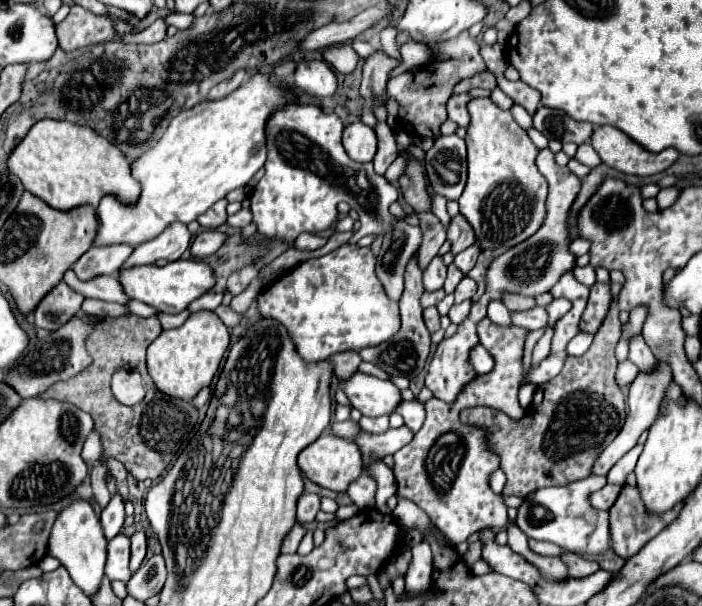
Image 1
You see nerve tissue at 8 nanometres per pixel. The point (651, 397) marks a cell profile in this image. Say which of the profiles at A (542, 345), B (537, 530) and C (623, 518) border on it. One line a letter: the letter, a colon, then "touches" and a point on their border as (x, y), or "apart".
A: apart
B: touches (598, 475)
C: apart

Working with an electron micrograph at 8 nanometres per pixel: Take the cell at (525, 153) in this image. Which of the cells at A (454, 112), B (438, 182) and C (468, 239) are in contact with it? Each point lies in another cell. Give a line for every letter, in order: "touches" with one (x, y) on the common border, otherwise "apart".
A: touches (468, 113)
B: touches (467, 168)
C: touches (470, 225)

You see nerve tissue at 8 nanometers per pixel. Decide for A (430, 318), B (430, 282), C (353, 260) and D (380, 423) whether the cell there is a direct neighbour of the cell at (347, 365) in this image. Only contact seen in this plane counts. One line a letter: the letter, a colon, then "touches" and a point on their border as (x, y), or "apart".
A: apart
B: apart
C: touches (343, 352)
D: apart

